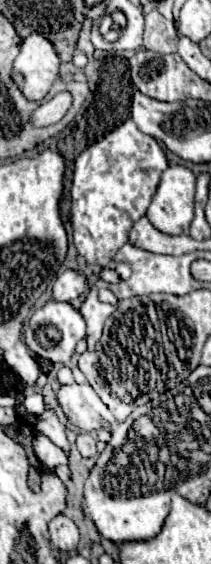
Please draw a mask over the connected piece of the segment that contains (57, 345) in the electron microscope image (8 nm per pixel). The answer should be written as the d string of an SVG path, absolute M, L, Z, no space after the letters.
M50 299L44 307L40 307L32 313L24 335L26 335L26 345L32 353L36 353L38 357L48 359L52 363L66 363L72 357L76 343L80 339L84 339L86 325L84 325L80 311L74 309L70 303L60 303L56 299Z

